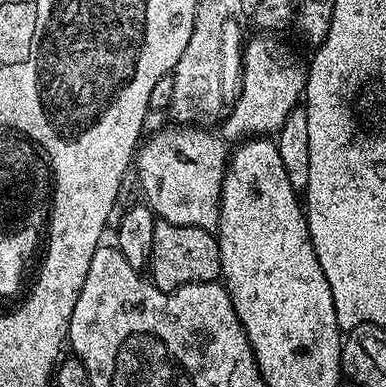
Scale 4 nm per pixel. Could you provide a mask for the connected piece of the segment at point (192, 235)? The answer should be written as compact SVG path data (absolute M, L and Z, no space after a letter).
M159 219L156 222L149 278L157 289L176 291L179 287L194 283L213 283L220 275L219 240L208 228L173 225L169 219Z

